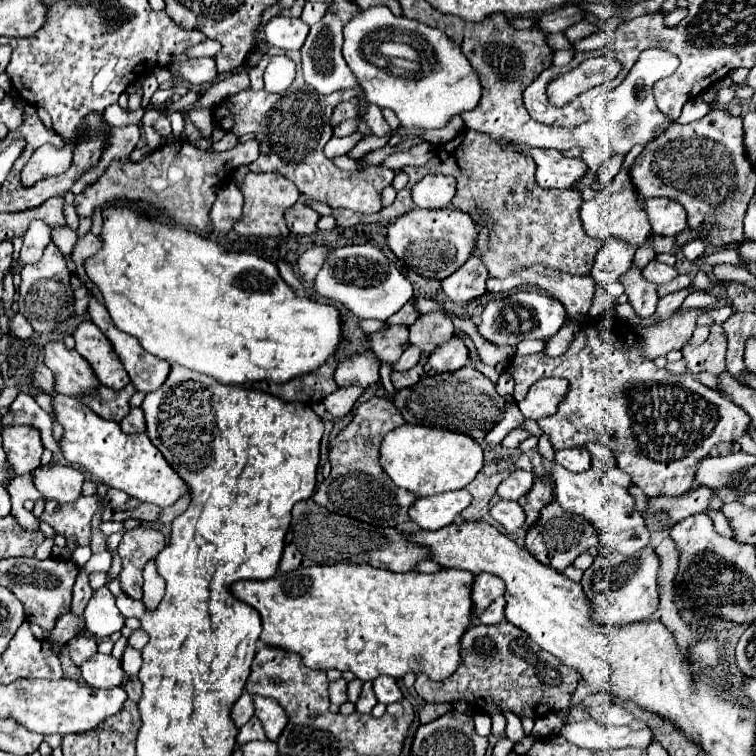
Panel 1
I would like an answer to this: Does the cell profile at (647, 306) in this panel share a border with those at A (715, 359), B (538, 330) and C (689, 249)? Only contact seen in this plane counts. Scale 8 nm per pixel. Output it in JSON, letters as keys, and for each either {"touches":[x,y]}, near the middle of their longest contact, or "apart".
{"A":"apart","B":"apart","C":"apart"}

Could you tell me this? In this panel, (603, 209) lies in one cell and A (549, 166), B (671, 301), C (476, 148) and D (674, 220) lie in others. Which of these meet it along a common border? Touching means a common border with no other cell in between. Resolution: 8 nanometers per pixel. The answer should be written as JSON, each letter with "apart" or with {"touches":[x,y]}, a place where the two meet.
{"A":"apart","B":"apart","C":{"touches":[583,226]},"D":{"touches":[646,214]}}

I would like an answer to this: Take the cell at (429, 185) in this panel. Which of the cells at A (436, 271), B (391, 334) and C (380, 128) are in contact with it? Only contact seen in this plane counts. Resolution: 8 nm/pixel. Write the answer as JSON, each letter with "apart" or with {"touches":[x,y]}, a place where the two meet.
{"A":{"touches":[431,209]},"B":"apart","C":"apart"}

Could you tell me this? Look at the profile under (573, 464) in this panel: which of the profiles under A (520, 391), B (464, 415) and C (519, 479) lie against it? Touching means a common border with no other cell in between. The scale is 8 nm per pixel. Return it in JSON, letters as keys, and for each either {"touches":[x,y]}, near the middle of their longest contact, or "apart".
{"A":{"touches":[571,447]},"B":"apart","C":"apart"}

